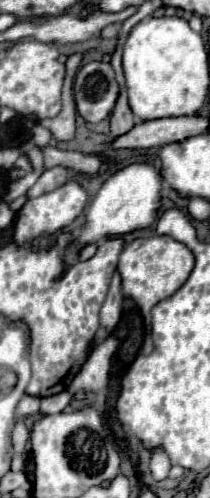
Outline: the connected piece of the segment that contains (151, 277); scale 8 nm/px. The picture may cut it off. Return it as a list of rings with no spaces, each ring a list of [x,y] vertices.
[[[155,235],[149,239],[135,239],[123,247],[117,271],[121,275],[123,295],[131,297],[139,305],[145,321],[149,321],[153,305],[173,295],[173,291],[177,291],[187,281],[189,273],[193,271],[193,253],[171,237]]]

